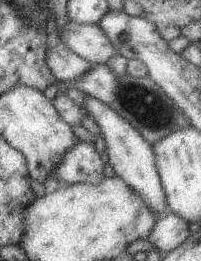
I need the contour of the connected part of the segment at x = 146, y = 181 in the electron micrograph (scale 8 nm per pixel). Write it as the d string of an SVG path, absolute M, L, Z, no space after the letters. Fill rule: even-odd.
M86 95L82 110L85 111L86 116L92 116L99 126L105 142L105 151L109 156L109 164L113 167L115 174L140 195L157 218L166 214L168 212L167 198L158 172L153 146L109 104L96 97Z

